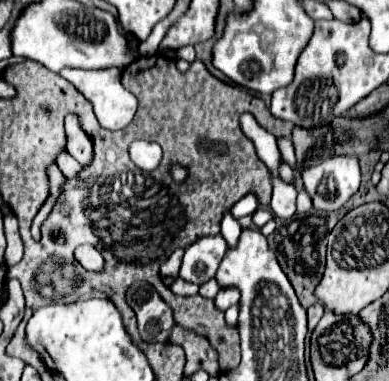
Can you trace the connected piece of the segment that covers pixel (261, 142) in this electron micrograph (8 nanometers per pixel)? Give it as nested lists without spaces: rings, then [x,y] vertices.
[[[243,112],[243,114],[239,116],[239,126],[241,126],[243,134],[253,142],[253,146],[255,146],[255,150],[257,150],[257,156],[259,156],[271,170],[277,170],[281,154],[279,154],[275,136],[273,136],[271,132],[267,132],[263,126],[259,126],[251,112]]]

